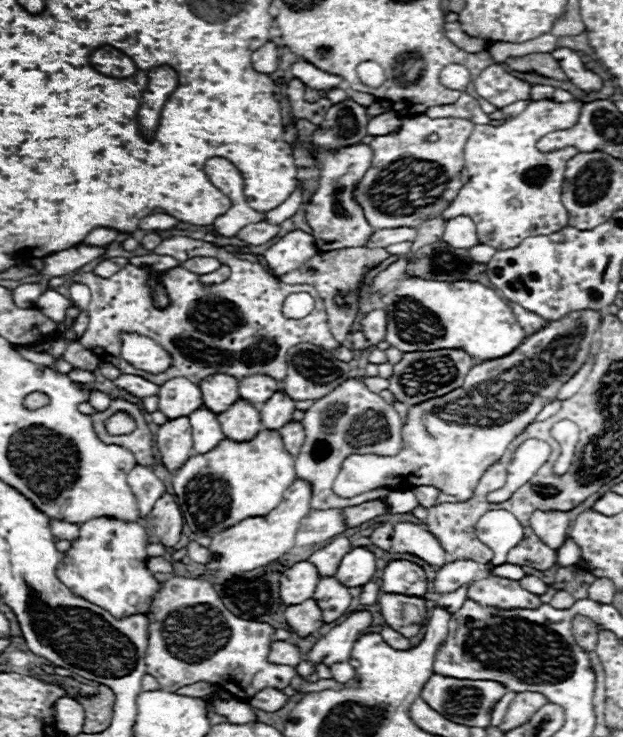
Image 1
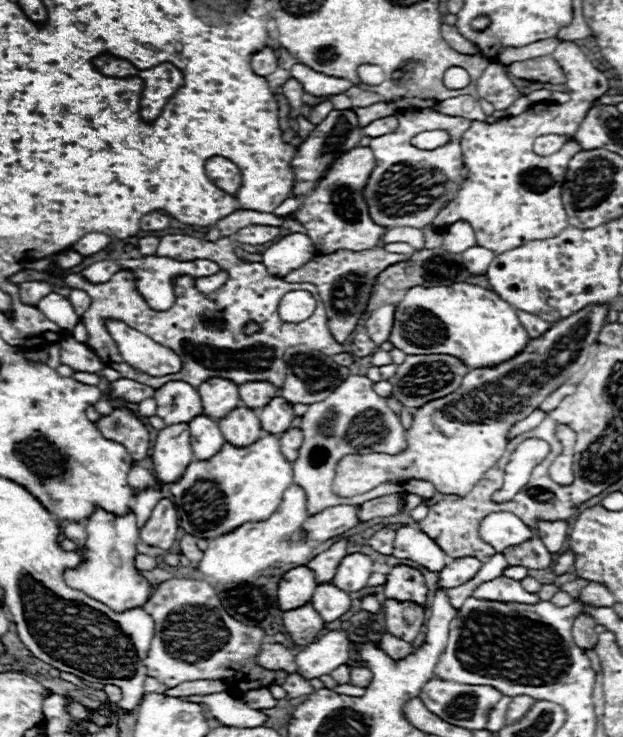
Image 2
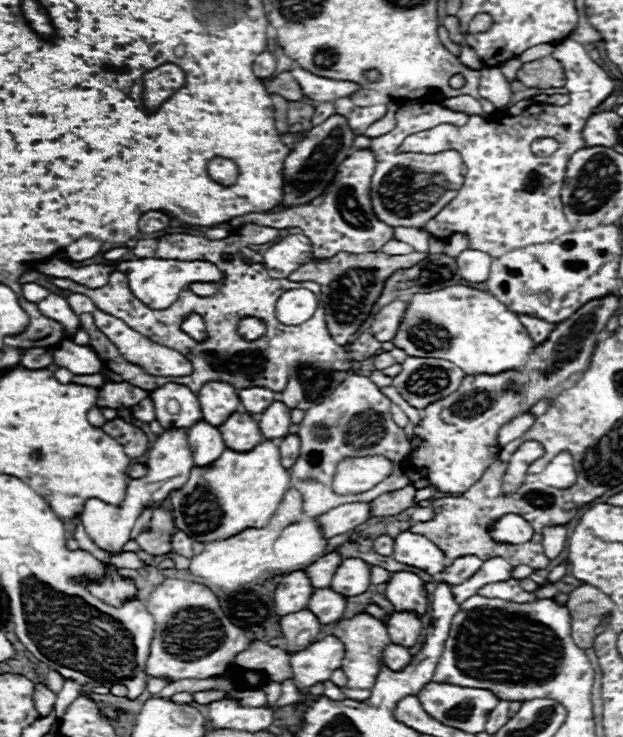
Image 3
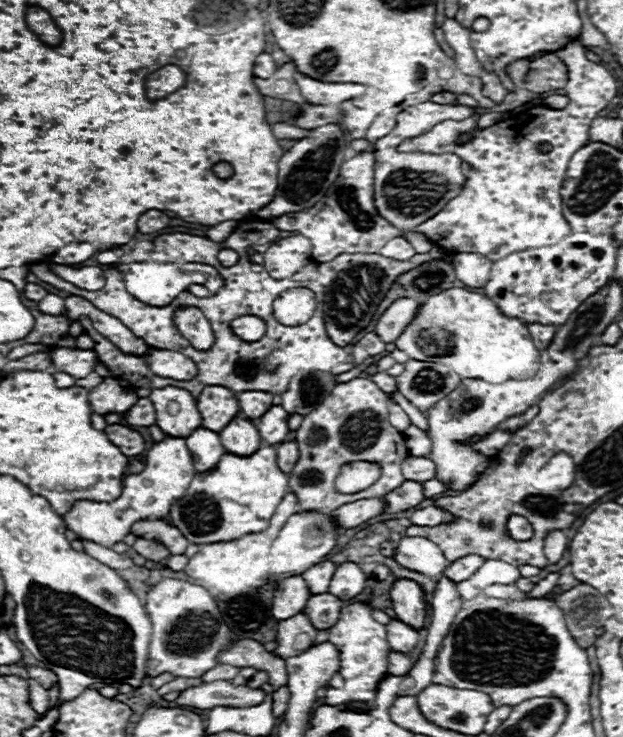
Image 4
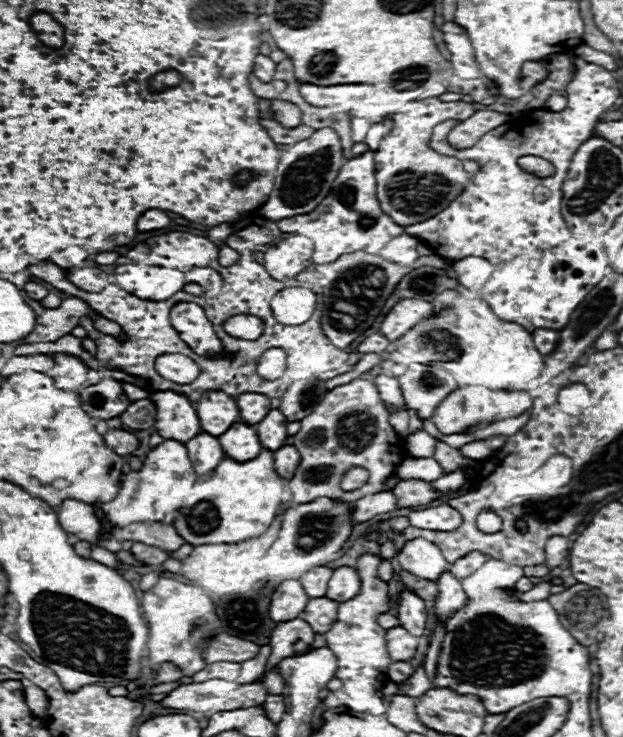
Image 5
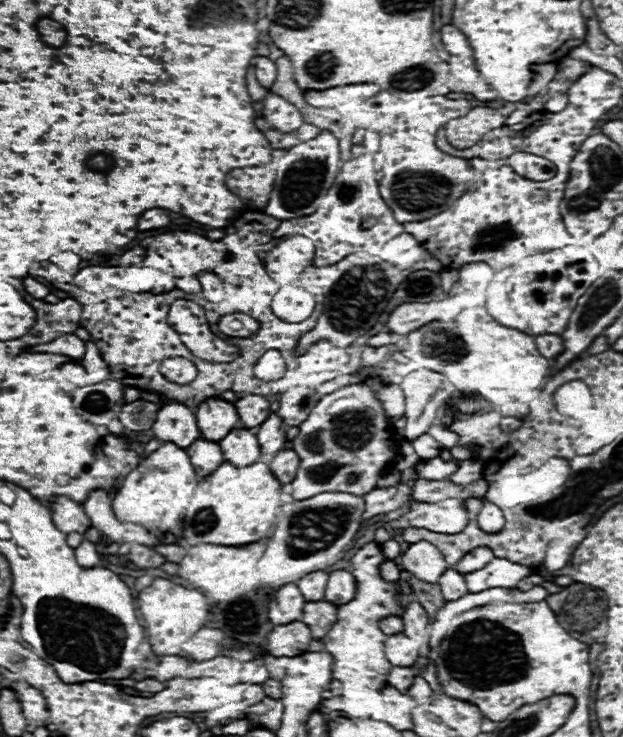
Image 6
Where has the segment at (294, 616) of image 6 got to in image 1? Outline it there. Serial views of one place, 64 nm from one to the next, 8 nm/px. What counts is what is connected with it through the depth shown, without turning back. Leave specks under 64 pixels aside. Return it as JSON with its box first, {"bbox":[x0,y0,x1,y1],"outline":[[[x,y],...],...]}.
{"bbox":[280,560,320,604],"outline":[[[308,560],[296,562],[294,566],[290,566],[288,570],[282,572],[280,578],[280,598],[284,604],[300,604],[308,598],[312,598],[316,584],[318,584],[320,576],[314,564],[310,564]]]}

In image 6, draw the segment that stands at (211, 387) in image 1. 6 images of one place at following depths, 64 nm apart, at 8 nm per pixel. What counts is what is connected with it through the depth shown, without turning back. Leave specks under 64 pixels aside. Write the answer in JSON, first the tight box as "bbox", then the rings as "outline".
{"bbox":[196,396,242,442],"outline":[[[218,396],[202,400],[202,404],[196,408],[196,420],[202,436],[212,442],[220,442],[230,430],[242,426],[238,410],[234,410],[234,402]]]}

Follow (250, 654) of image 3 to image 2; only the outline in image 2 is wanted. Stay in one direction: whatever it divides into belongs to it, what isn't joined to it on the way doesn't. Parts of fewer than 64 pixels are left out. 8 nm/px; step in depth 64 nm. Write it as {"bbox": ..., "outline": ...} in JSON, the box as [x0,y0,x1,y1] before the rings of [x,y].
{"bbox":[258,644,298,674],"outline":[[[262,644],[262,652],[258,658],[260,658],[258,664],[264,668],[272,668],[272,670],[282,668],[288,674],[294,674],[298,670],[294,662],[294,652],[284,644]]]}

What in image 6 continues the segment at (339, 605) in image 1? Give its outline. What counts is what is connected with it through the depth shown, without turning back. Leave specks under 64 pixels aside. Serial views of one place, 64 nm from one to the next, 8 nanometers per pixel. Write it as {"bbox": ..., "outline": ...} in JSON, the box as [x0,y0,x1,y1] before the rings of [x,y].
{"bbox":[302,602,336,638],"outline":[[[306,602],[302,622],[312,630],[312,638],[324,638],[324,634],[336,622],[336,606],[332,602]]]}

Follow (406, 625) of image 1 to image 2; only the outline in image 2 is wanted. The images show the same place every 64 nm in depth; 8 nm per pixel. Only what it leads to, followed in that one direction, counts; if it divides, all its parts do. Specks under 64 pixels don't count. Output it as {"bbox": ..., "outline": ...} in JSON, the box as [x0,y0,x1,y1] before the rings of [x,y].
{"bbox":[382,598,426,642],"outline":[[[386,598],[382,610],[386,616],[386,630],[406,642],[412,642],[426,622],[426,608],[414,602],[398,602],[394,598]]]}

